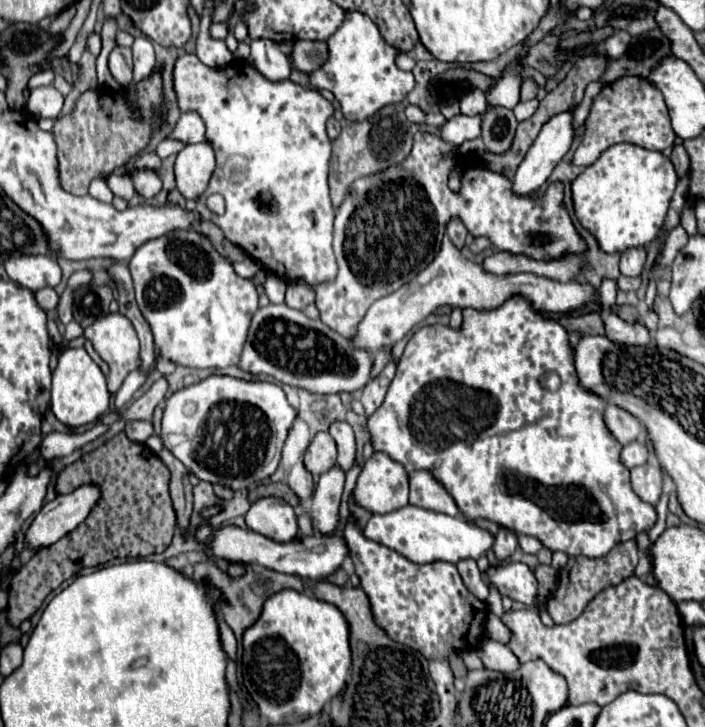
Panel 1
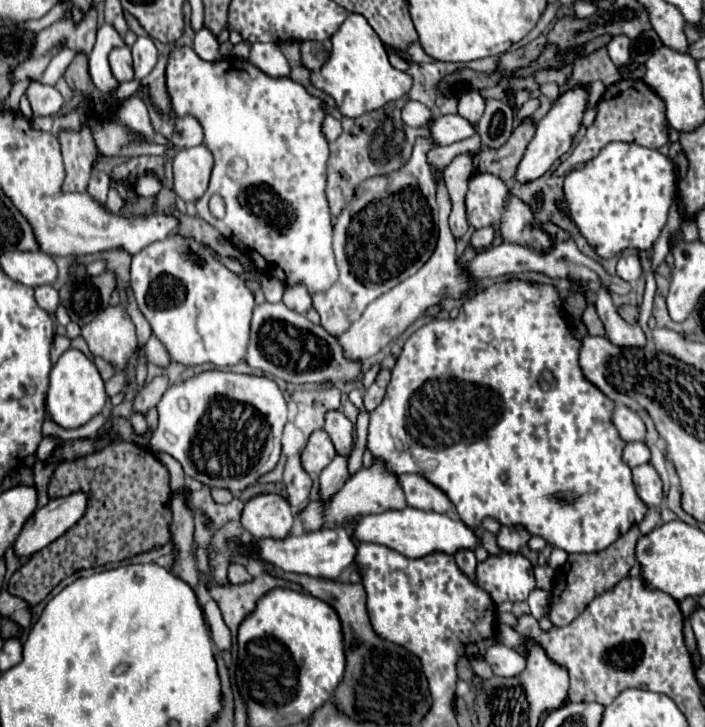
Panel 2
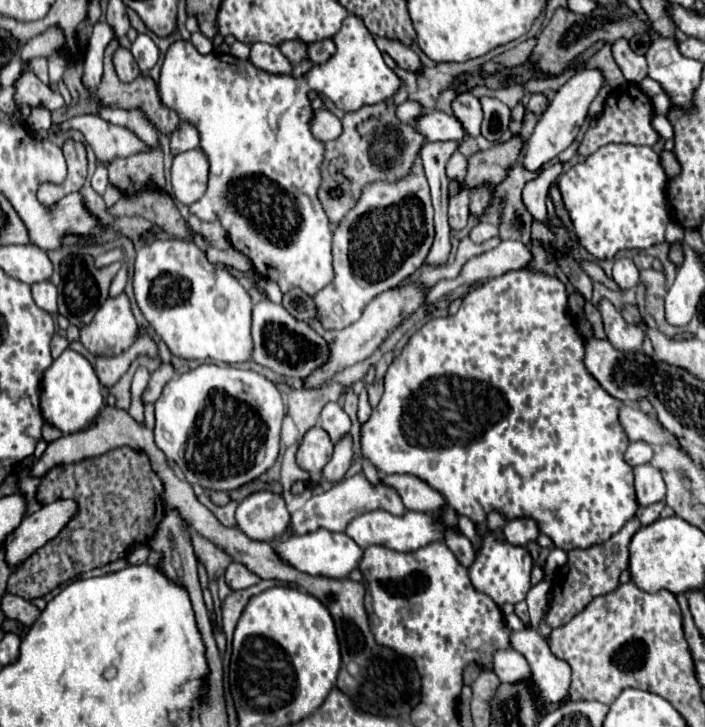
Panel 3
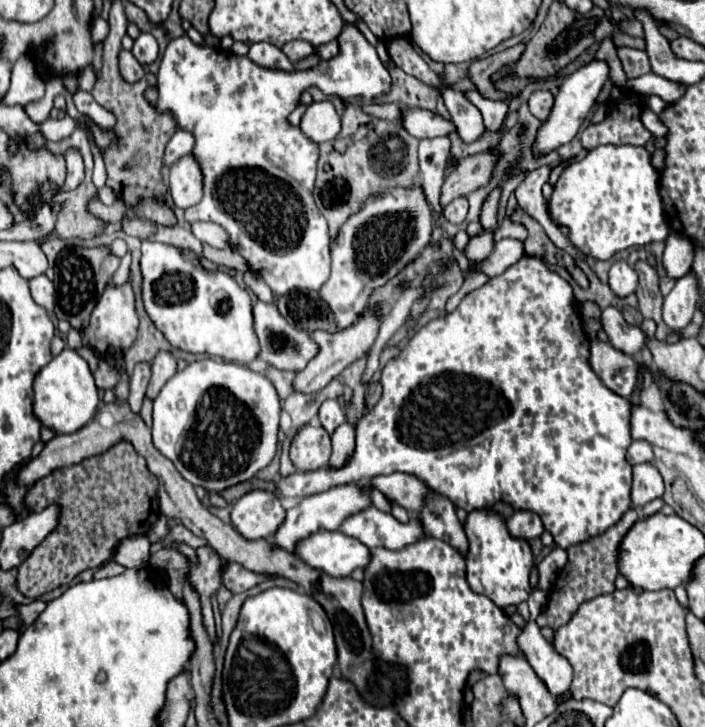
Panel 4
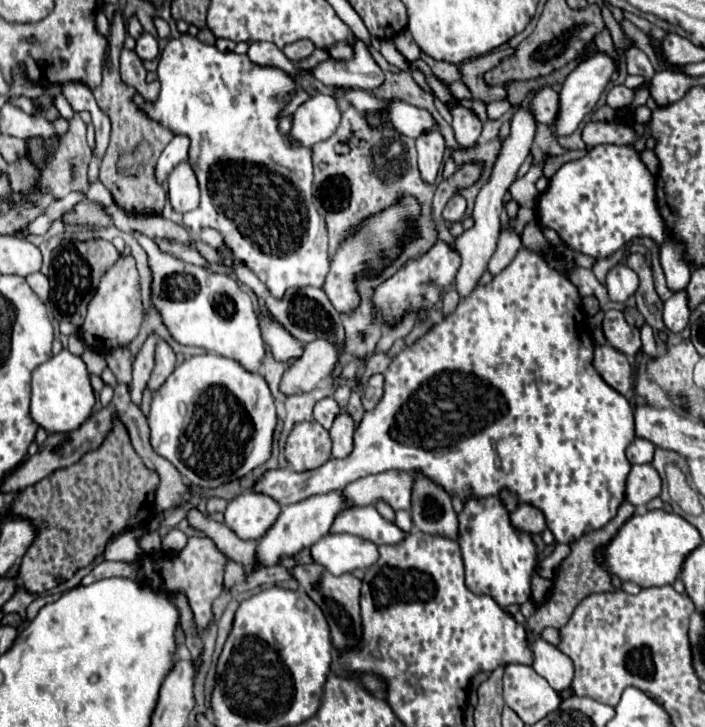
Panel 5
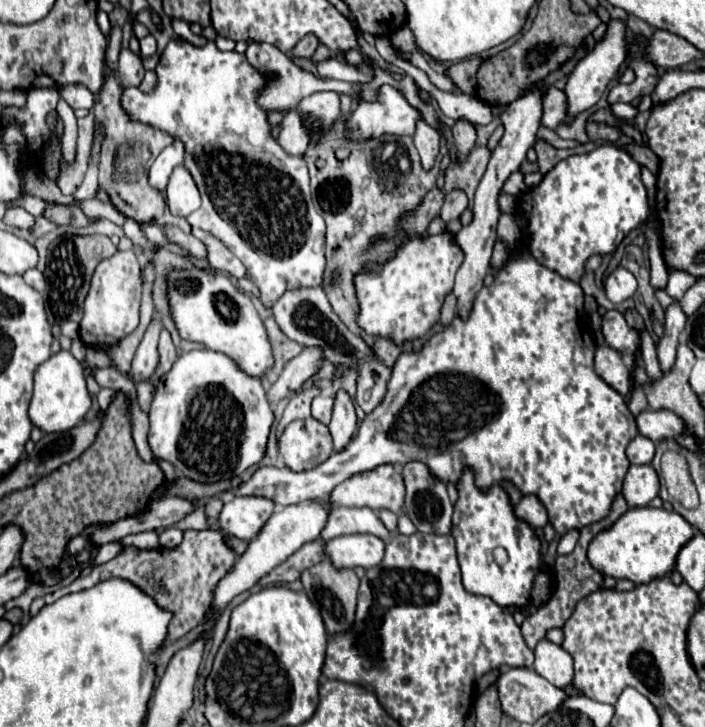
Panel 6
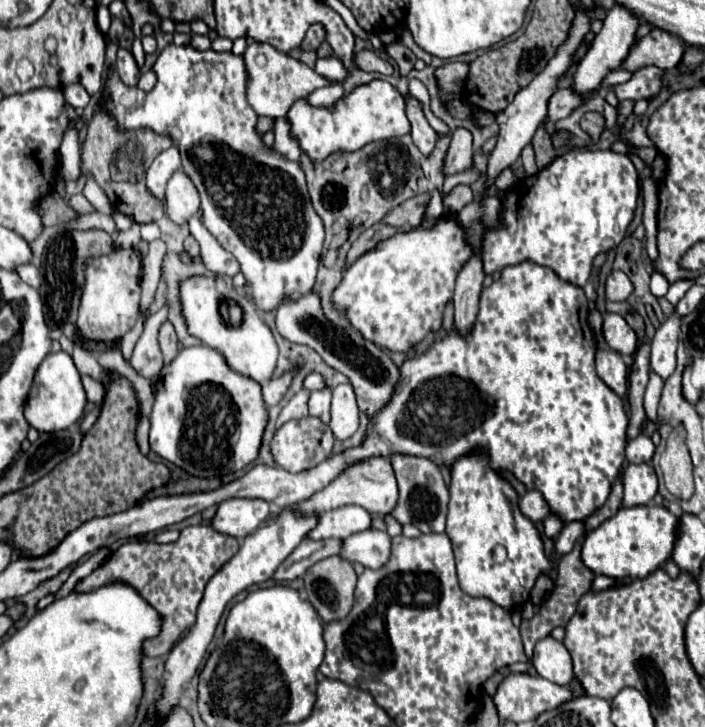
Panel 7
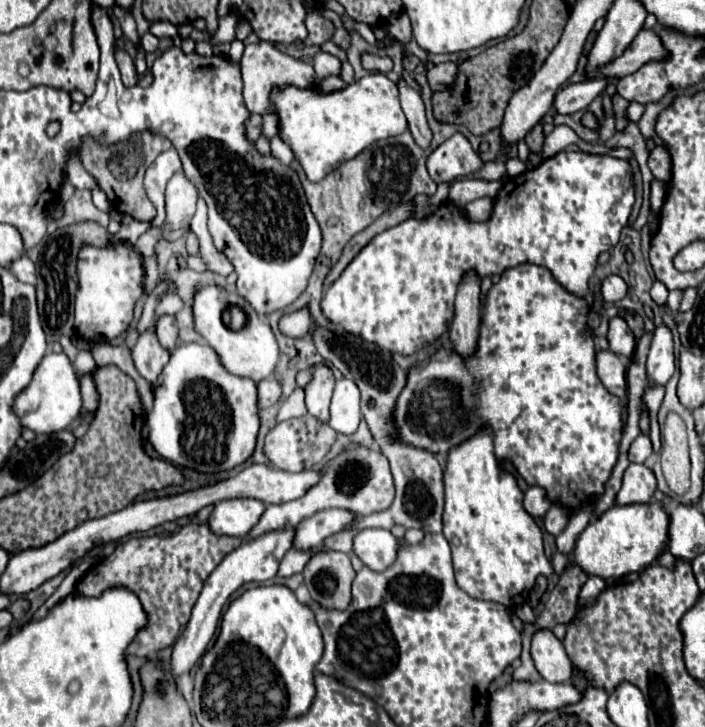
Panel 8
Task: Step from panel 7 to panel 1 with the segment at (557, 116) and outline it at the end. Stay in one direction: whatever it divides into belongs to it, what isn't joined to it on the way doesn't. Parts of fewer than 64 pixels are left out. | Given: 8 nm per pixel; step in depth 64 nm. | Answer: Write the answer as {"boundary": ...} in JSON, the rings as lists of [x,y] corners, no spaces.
{"boundary":[[[528,100],[528,102],[520,102],[516,108],[514,108],[514,116],[518,122],[522,120],[528,120],[538,108],[538,100]]]}

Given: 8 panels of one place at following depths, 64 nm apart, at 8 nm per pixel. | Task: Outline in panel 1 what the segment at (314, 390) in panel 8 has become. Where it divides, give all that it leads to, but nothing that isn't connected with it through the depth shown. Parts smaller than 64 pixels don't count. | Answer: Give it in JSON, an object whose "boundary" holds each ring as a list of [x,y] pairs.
{"boundary":[[[336,422],[330,426],[330,434],[338,444],[338,466],[348,472],[356,462],[356,438],[346,422]]]}

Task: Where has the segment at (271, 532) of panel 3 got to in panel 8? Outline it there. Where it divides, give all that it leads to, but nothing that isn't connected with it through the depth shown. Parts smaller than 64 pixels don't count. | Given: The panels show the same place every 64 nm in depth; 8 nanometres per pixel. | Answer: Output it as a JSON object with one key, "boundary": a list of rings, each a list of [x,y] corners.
{"boundary":[[[222,500],[220,504],[214,504],[208,526],[216,534],[246,538],[248,532],[260,522],[264,510],[266,504],[260,500]]]}

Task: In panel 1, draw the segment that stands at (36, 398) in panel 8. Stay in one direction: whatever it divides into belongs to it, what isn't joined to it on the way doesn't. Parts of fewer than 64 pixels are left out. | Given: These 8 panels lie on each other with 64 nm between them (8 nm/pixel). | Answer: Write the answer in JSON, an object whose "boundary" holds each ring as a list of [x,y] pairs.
{"boundary":[[[66,348],[58,358],[58,366],[52,372],[52,402],[50,408],[60,422],[66,426],[82,426],[96,422],[110,406],[110,390],[106,376],[98,364],[88,356],[84,348]]]}

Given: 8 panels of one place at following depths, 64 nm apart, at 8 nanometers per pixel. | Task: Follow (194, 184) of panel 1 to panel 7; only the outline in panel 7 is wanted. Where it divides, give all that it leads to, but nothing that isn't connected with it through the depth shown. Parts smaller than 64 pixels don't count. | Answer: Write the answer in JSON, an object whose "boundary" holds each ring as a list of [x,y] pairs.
{"boundary":[[[176,170],[172,178],[168,180],[166,188],[166,212],[176,222],[188,222],[190,216],[194,216],[200,208],[200,196],[196,192],[196,186],[188,178],[184,170]]]}

